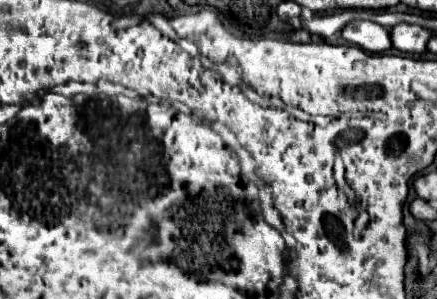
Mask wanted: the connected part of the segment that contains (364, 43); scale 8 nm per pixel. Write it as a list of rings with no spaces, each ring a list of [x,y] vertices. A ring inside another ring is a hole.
[[[355,20],[351,24],[347,24],[341,32],[341,36],[351,42],[361,46],[367,52],[379,54],[379,52],[387,52],[393,48],[391,44],[391,34],[387,28],[375,24],[375,22],[363,22],[363,20]]]

